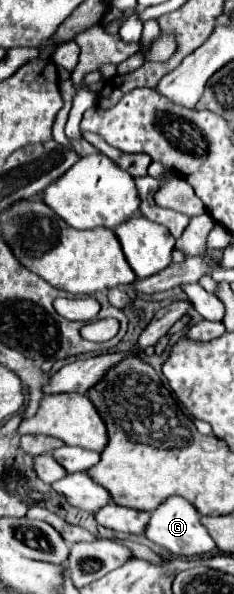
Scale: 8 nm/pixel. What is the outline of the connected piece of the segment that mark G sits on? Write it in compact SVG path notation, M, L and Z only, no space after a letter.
M172 495L172 497L164 499L150 513L150 521L146 523L144 537L150 539L152 543L160 545L160 547L166 547L168 551L172 551L176 555L200 555L200 553L208 553L208 551L216 549L212 537L200 525L200 513L186 499L182 499L178 495Z

